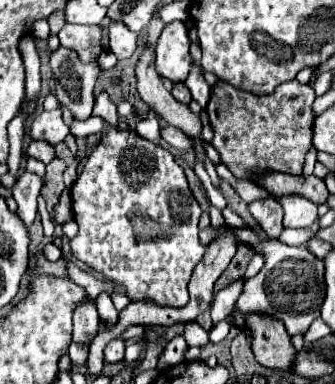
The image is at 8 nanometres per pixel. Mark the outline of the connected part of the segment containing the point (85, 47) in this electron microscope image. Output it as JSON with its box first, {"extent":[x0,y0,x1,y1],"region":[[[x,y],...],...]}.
{"extent":[58,23,105,61],"region":[[[65,23],[58,33],[60,45],[73,49],[81,61],[99,61],[99,55],[105,51],[101,43],[103,27],[101,25],[73,25]]]}

